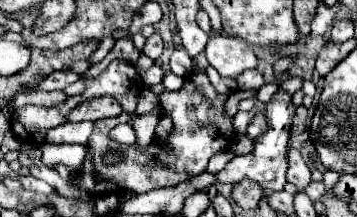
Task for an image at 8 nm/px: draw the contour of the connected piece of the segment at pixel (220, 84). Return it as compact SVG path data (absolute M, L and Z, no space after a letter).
M206 67L206 75L208 75L210 83L214 85L214 89L216 89L216 91L220 91L220 93L230 93L230 91L236 91L236 89L238 89L234 79L224 79L224 77L218 77L218 73L216 73L214 69L210 69L210 67Z

